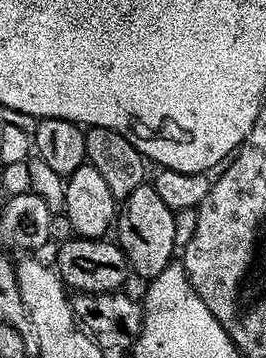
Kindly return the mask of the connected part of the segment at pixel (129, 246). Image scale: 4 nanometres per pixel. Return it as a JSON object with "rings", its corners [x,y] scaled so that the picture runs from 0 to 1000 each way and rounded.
{"rings":[[[538,520],[492,542],[470,561],[466,589],[451,603],[459,670],[451,690],[489,726],[500,757],[545,777],[575,777],[658,735],[662,707],[662,595],[602,553],[590,522]]]}

